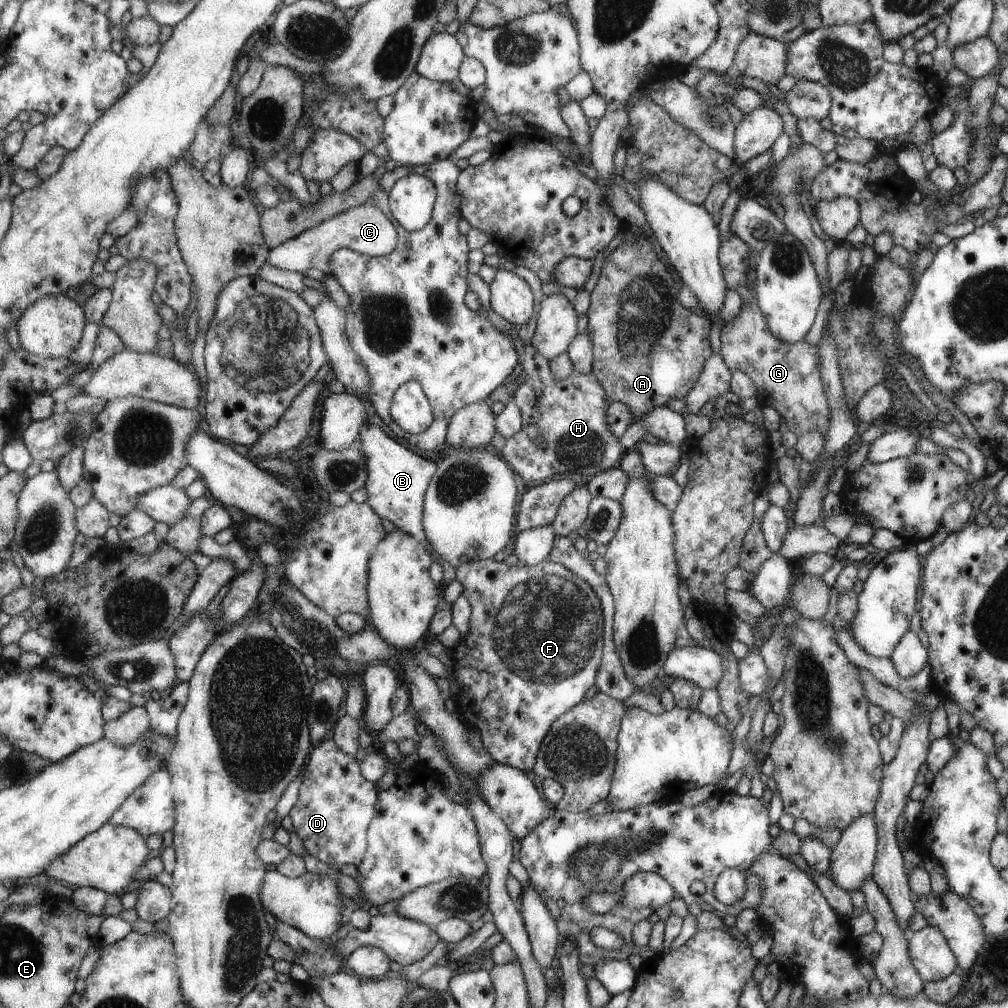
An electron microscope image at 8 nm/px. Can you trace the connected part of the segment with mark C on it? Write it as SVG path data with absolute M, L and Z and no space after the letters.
M367 200L322 220L319 224L299 233L295 238L287 239L269 249L265 263L272 264L284 271L293 271L304 275L308 273L327 275L329 273L328 260L335 250L351 249L369 257L390 254L395 248L395 233L396 230L387 216L377 208L377 205Z

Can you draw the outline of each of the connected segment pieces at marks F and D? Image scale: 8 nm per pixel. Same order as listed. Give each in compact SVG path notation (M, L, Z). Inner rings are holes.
M473 559L467 561L454 569L455 581L460 582L462 593L470 604L470 615L468 618L467 634L460 637L457 645L452 647L450 656L452 659L452 670L456 673L459 693L454 699L457 718L468 728L477 729L480 734L483 749L492 758L498 762L510 767L519 769L524 773L532 771L537 760L538 748L545 738L547 731L550 730L551 723L562 715L566 710L573 707L574 704L581 703L584 699L585 691L594 685L594 676L598 672L598 664L602 658L602 608L598 597L582 578L575 576L568 568L549 560L543 559L533 566L510 567L502 562L496 562L491 559ZM473 703L473 710L461 710L462 705Z
M331 736L319 741L312 749L304 771L300 773L301 782L295 803L288 812L295 834L301 840L304 849L327 866L338 868L342 864L358 865L366 852L367 822L373 818L373 807L376 803L375 784L365 780L359 774L360 764L354 756L343 754L333 746Z

